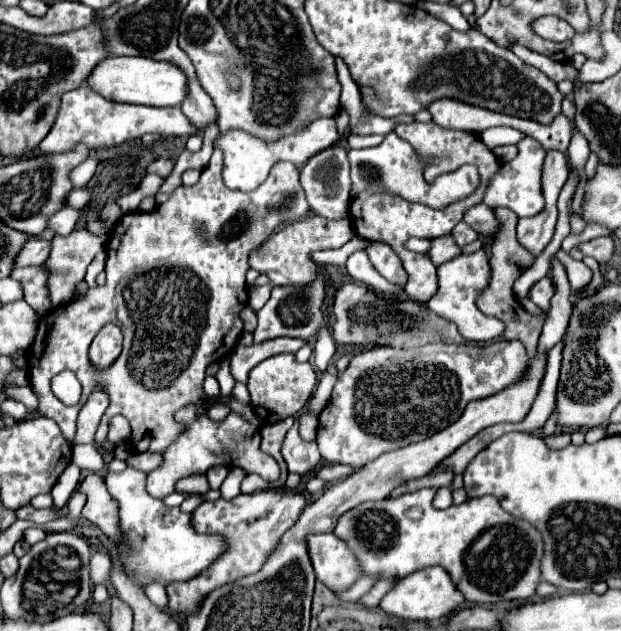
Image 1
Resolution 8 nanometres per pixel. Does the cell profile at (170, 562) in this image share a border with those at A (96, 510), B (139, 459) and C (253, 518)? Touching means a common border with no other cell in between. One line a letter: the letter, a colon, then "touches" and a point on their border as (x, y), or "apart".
A: touches (117, 506)
B: touches (137, 469)
C: touches (212, 560)

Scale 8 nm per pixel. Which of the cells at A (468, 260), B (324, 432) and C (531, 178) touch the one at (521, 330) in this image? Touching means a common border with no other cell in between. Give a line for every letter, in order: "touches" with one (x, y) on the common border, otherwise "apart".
A: touches (483, 293)
B: touches (517, 340)
C: touches (508, 209)

